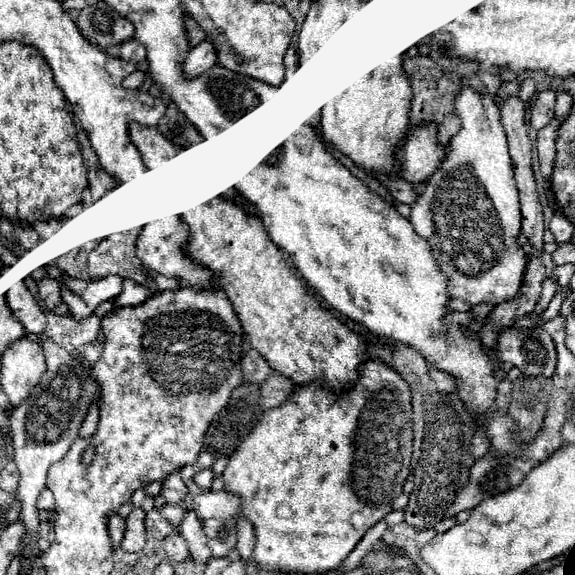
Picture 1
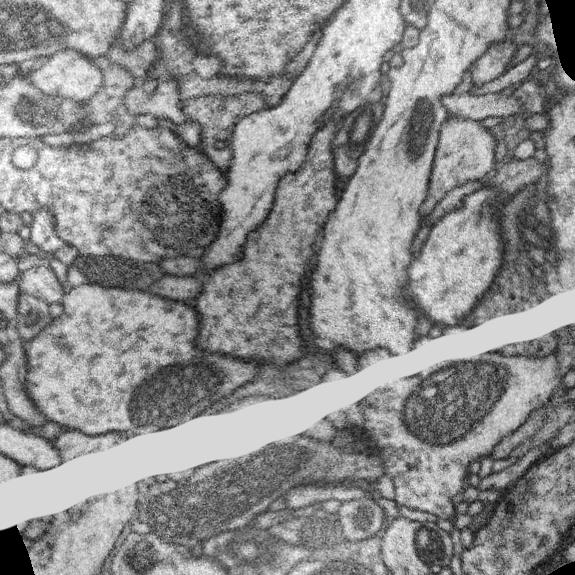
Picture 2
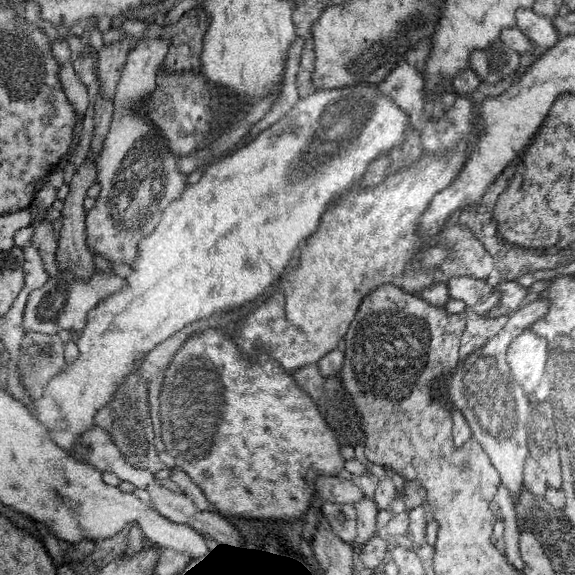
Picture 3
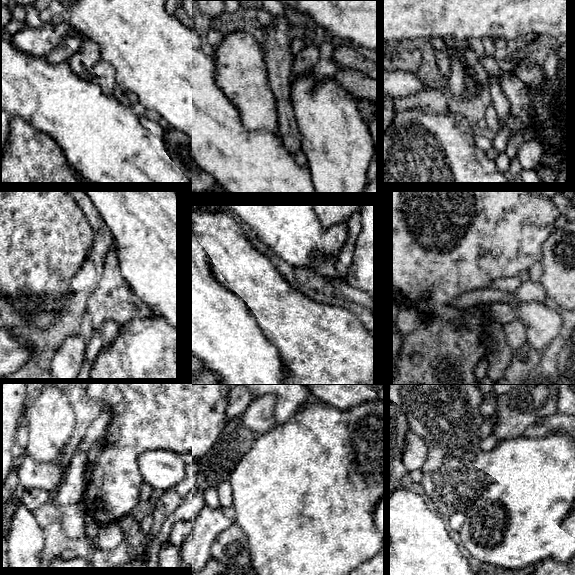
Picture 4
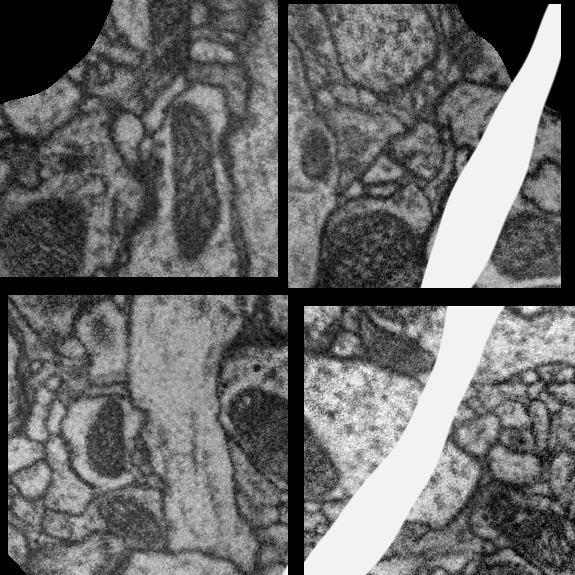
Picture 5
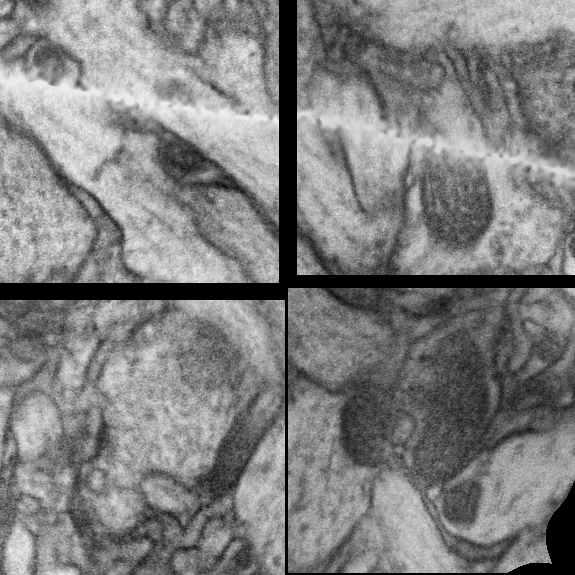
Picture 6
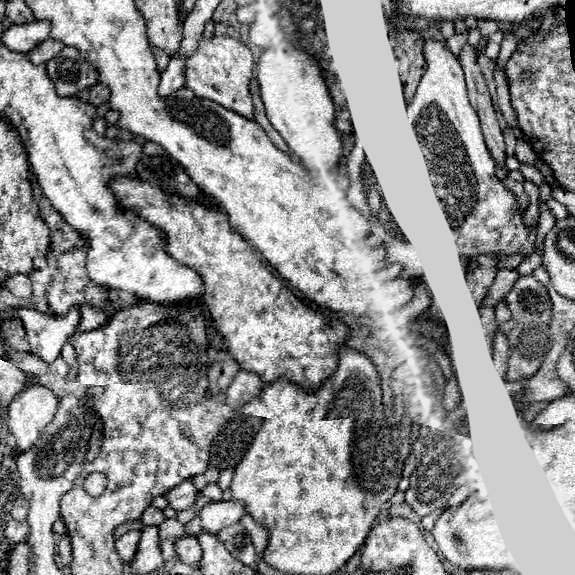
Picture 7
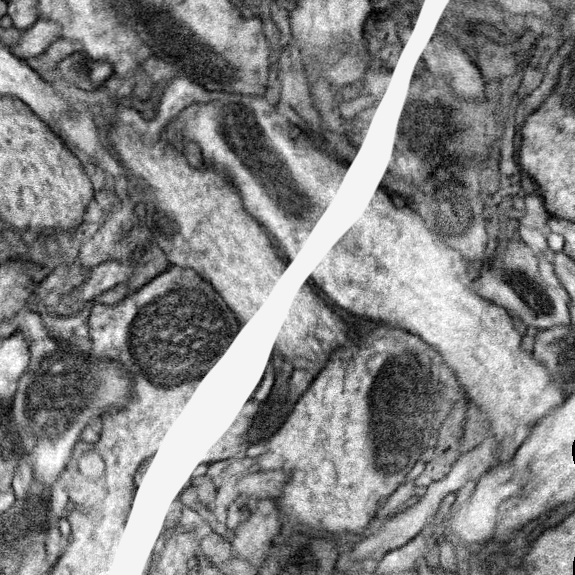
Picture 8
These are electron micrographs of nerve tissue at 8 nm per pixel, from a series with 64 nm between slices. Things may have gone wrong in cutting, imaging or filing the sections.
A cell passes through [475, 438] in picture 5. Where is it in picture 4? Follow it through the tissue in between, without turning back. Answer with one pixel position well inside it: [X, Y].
[211, 523]

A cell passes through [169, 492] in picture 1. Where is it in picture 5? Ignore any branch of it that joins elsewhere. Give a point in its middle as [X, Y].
[538, 413]

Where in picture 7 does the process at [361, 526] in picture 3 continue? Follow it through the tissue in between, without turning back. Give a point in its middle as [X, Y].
[219, 566]

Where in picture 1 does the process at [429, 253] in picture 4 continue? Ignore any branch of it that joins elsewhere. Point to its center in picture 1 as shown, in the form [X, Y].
[469, 217]

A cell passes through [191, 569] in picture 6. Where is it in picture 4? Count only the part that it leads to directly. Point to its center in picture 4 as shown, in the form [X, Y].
[181, 531]

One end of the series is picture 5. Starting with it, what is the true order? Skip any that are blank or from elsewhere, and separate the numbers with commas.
5, 8, 3, 1, 7, 2, 6, 4

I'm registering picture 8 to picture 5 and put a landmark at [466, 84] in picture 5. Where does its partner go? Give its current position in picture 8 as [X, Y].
[0, 267]

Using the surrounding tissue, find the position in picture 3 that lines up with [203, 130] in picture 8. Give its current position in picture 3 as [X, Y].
[374, 134]

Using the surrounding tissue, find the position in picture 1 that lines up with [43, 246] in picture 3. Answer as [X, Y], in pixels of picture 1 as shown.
[556, 290]

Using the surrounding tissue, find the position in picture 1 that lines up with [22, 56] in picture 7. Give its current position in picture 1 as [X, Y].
[53, 2]

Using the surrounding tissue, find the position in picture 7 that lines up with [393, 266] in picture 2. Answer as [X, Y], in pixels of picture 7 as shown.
[298, 193]

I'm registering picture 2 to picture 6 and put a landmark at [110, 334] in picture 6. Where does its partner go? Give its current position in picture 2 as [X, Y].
[179, 126]

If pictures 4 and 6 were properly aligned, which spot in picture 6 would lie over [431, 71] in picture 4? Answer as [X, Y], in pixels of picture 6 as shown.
[453, 86]

